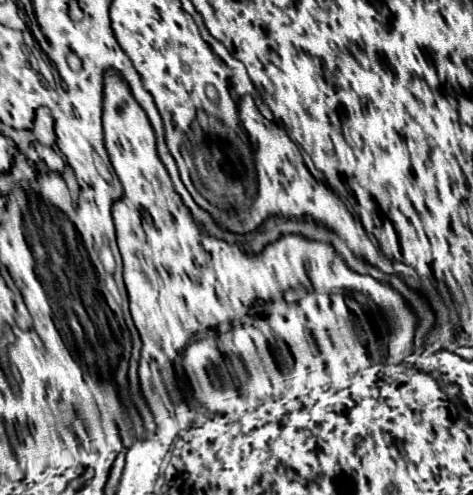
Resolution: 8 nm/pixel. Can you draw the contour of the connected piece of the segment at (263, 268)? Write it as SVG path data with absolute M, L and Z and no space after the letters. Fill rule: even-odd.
M106 73L104 77L104 117L102 119L104 119L104 145L108 151L110 163L114 167L114 173L118 175L122 189L124 189L122 197L112 203L112 219L116 227L118 249L120 249L122 263L124 263L124 283L126 283L128 297L130 297L130 313L132 313L134 325L142 339L138 377L140 377L140 389L142 389L146 403L148 403L148 385L152 381L162 379L164 375L168 375L168 379L174 381L174 357L184 351L184 347L188 345L188 341L194 337L196 331L208 325L216 327L226 319L245 316L257 300L265 302L282 300L282 295L288 289L288 285L304 284L306 287L314 287L326 293L362 291L378 305L378 309L388 319L390 353L386 361L402 363L406 357L412 355L418 317L406 305L404 297L392 285L380 283L372 279L370 275L360 275L352 271L330 243L312 241L298 234L285 234L278 241L266 246L262 252L254 254L208 235L202 229L202 225L198 225L192 219L190 209L184 205L182 197L176 193L164 163L158 159L154 129L144 109L132 97L128 85L124 85L124 81L116 77L116 73Z

